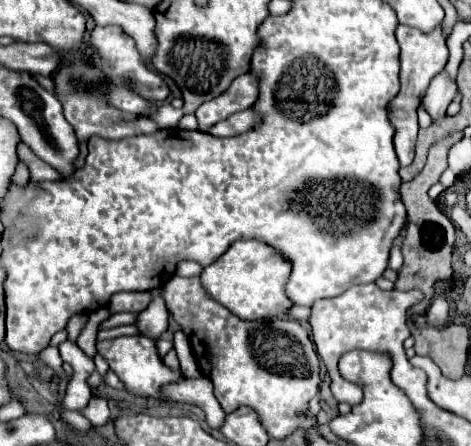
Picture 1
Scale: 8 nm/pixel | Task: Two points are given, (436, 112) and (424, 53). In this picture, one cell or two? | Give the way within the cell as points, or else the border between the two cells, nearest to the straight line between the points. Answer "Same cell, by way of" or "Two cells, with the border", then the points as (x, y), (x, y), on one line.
Two cells, with the border (422, 104), (422, 97), (430, 86), (431, 80), (437, 74), (444, 71)

